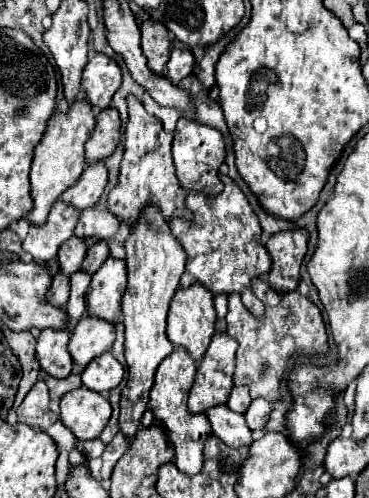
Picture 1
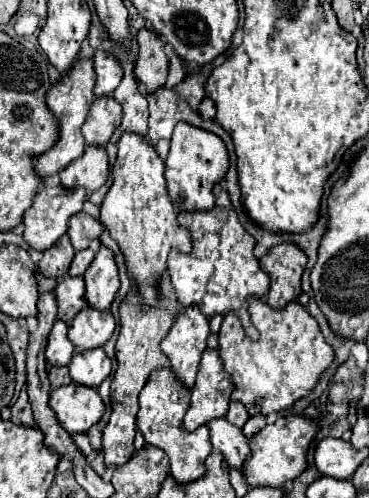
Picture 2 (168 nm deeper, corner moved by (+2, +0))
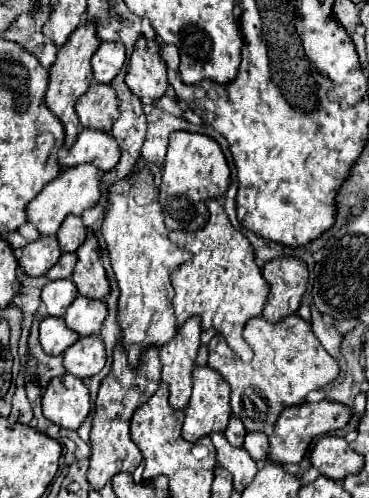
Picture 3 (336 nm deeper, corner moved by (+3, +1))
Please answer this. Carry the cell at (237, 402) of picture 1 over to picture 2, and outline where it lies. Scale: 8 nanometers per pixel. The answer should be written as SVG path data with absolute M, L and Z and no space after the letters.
M231 402L229 404L229 412L227 412L227 416L225 416L229 422L233 422L235 426L243 426L245 422L247 422L247 410L245 410L245 406L241 404L241 402Z

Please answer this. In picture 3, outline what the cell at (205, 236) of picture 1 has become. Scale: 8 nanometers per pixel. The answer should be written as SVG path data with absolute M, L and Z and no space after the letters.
M208 199L206 207L210 211L210 219L202 229L196 229L192 233L170 233L172 241L192 253L192 259L174 269L170 275L172 287L176 291L172 301L176 321L178 325L182 325L188 317L200 315L202 329L214 327L226 337L230 349L238 353L242 361L250 361L252 349L246 345L242 331L248 319L262 313L268 297L268 283L262 277L260 267L254 263L254 249L250 241L232 227L224 205L220 205L218 199Z

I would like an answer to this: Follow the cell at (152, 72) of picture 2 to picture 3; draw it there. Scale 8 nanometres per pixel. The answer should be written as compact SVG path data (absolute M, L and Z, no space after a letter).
M140 37L130 57L126 85L144 101L156 101L168 87L166 63L160 57L160 45L154 39Z

